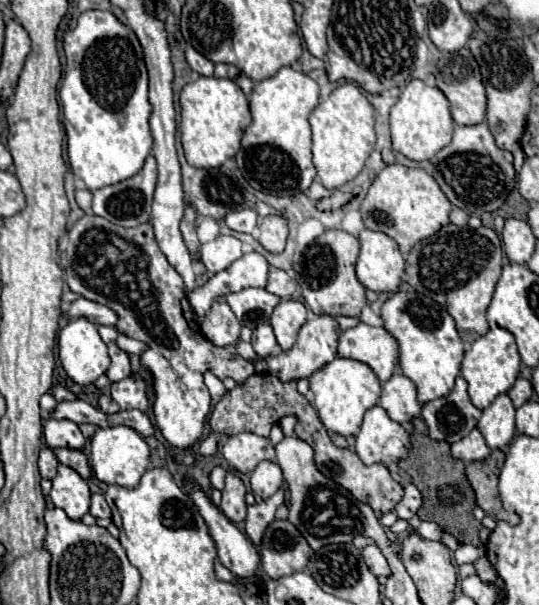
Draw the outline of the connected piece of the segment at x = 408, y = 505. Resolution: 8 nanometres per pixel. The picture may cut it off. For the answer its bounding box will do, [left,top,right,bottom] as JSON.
[396,483,422,519]

